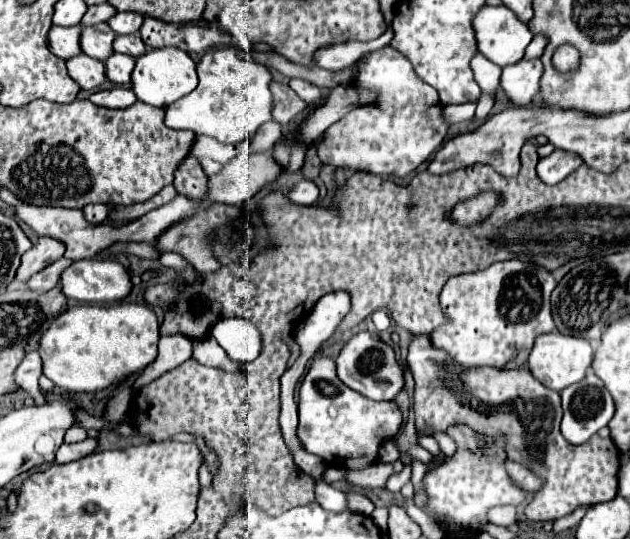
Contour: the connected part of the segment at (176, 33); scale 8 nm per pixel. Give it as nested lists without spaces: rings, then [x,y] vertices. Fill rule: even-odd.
[[[145,18],[139,28],[141,40],[151,48],[163,48],[163,46],[175,46],[185,52],[205,52],[207,48],[213,48],[217,44],[229,46],[231,34],[227,34],[221,24],[217,28],[197,22],[187,24],[167,24],[163,20]]]

